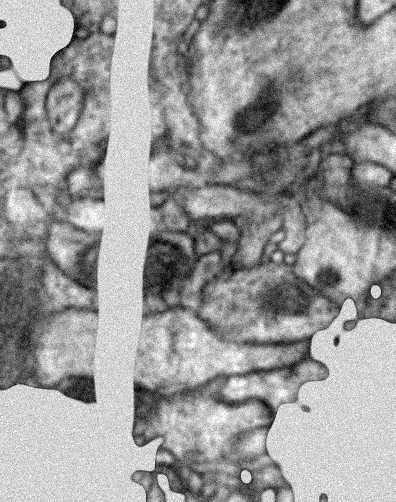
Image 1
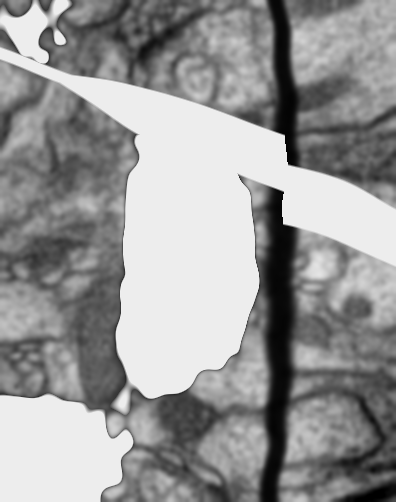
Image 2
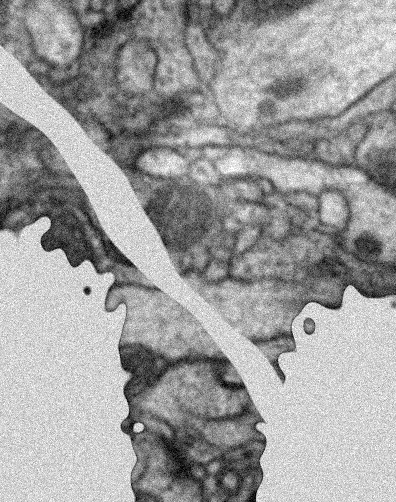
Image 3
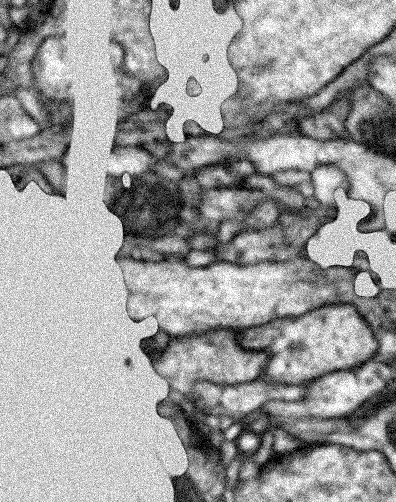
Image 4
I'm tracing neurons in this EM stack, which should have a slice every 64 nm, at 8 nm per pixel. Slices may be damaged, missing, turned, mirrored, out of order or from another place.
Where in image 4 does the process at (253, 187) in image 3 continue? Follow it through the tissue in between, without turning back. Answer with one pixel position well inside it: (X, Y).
(210, 177)

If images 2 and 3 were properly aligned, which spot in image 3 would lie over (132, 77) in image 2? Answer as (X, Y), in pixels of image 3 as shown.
(82, 58)

